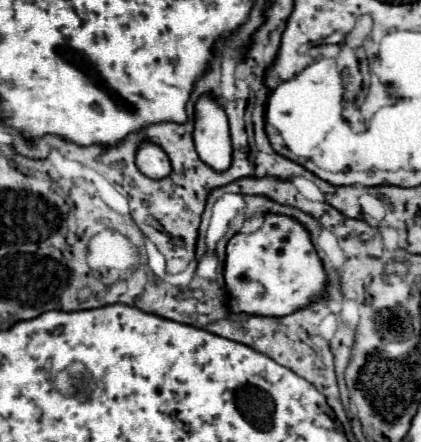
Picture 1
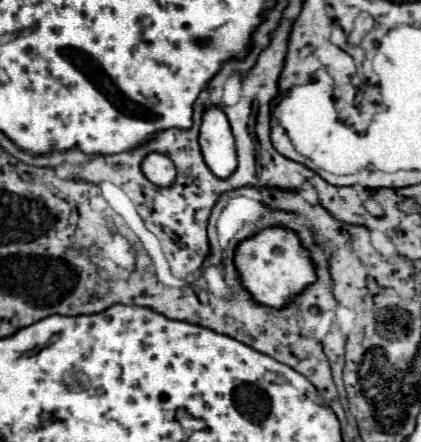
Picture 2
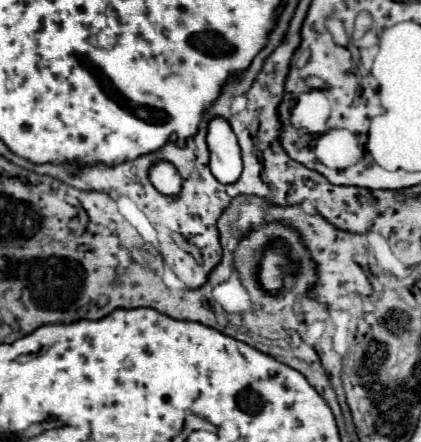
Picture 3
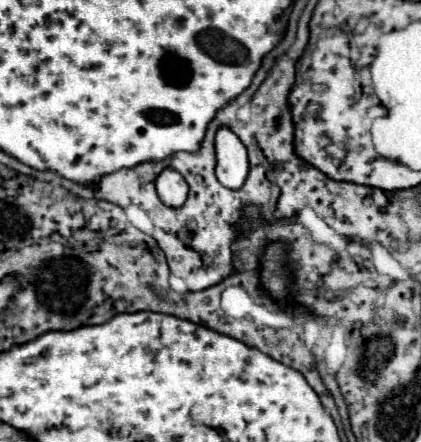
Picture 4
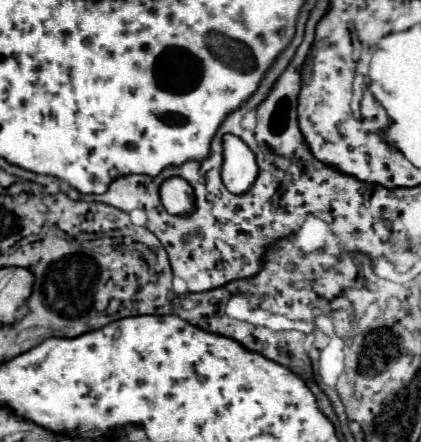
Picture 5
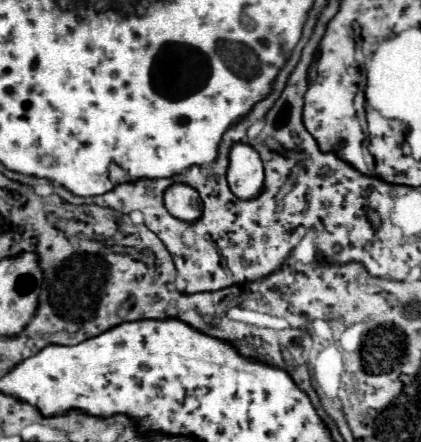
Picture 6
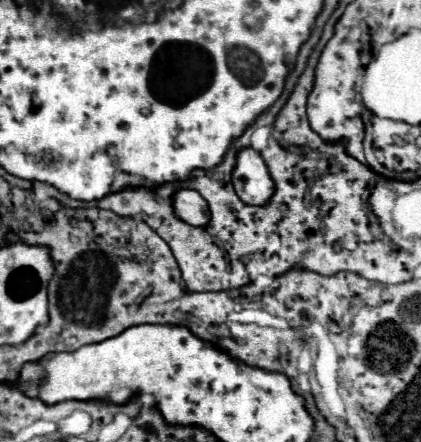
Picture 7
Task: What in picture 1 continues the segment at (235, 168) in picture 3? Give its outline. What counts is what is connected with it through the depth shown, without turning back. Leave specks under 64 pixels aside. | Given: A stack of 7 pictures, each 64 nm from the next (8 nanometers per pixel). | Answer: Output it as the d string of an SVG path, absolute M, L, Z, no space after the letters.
M208 94L196 102L194 144L198 156L216 172L226 172L232 164L232 142L228 118L222 104Z

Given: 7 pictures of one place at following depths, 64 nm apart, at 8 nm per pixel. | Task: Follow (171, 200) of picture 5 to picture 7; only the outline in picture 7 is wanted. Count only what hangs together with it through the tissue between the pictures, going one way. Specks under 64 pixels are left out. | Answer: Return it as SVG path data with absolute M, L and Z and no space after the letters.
M180 190L174 196L174 212L180 220L192 226L208 226L208 202L196 190Z

